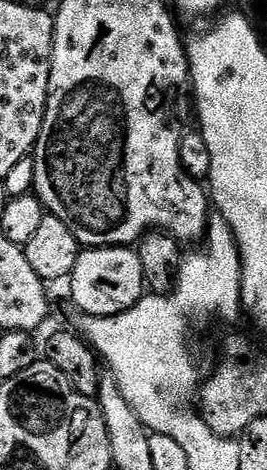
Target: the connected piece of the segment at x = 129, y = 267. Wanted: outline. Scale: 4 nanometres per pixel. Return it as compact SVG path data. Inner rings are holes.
M95 247L81 252L76 261L76 269L68 280L70 295L77 309L83 315L119 315L137 305L144 294L142 266L137 250L130 247Z

